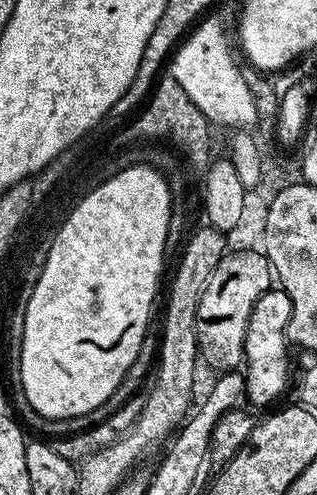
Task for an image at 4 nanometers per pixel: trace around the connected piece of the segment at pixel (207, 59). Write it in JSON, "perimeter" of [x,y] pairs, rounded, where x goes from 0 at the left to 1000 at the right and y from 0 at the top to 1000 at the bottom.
{"perimeter":[[[653,40],[634,42],[558,95],[530,133],[533,152],[574,174],[659,248],[751,255],[757,263],[804,257],[811,216],[760,139],[738,125],[713,69],[688,42]]]}

